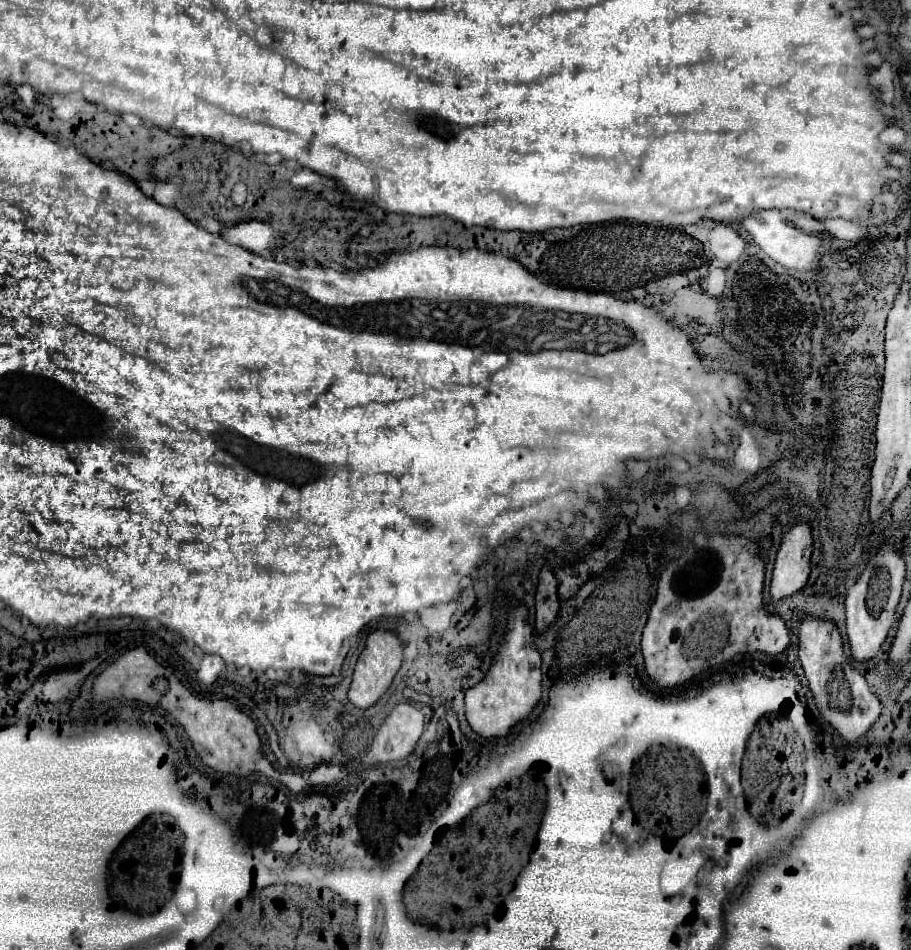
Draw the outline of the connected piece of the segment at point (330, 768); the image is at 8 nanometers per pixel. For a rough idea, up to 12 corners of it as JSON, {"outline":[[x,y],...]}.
{"outline":[[323,763],[307,785],[331,785],[345,775],[345,765]]}

